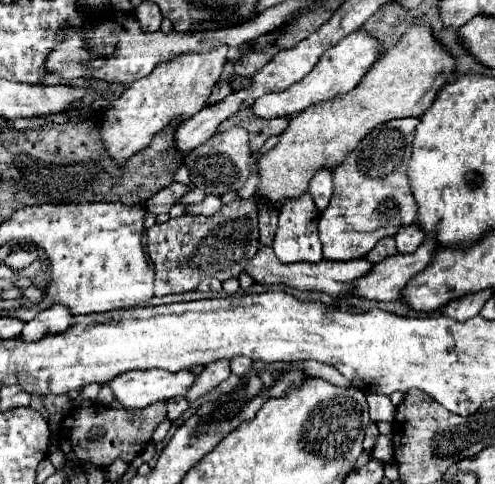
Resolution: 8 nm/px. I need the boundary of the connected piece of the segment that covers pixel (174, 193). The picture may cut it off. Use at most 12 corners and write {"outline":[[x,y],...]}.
{"outline":[[173,182],[159,190],[147,208],[155,214],[169,212],[191,186]]}

